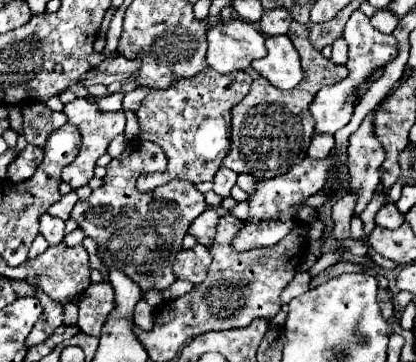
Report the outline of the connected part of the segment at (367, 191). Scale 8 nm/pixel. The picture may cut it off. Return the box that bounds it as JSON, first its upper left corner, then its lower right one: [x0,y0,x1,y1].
[348,111,384,215]

